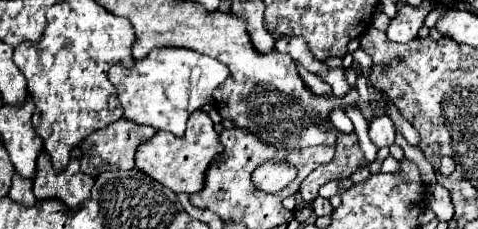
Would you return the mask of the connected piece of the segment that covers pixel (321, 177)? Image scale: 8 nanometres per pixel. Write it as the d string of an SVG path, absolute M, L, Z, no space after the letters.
M337 132L337 150L335 156L329 164L319 166L317 170L313 170L299 186L299 194L304 202L312 203L317 198L319 186L331 182L331 180L339 180L339 178L349 178L355 170L359 170L359 166L367 164L367 160L363 158L363 152L357 144L357 136L355 134L343 134Z

